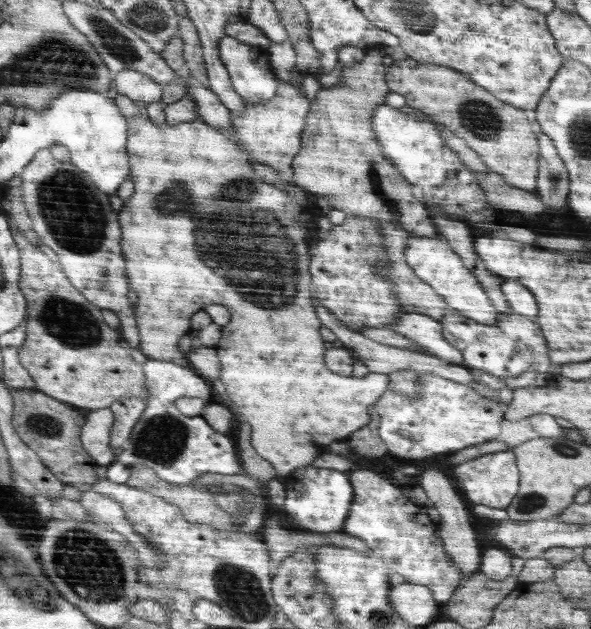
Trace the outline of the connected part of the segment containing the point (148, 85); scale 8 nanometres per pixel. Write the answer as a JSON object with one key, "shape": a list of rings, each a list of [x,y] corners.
{"shape":[[[126,70],[118,73],[114,79],[116,93],[126,95],[136,104],[150,104],[161,101],[162,85],[136,70]]]}

